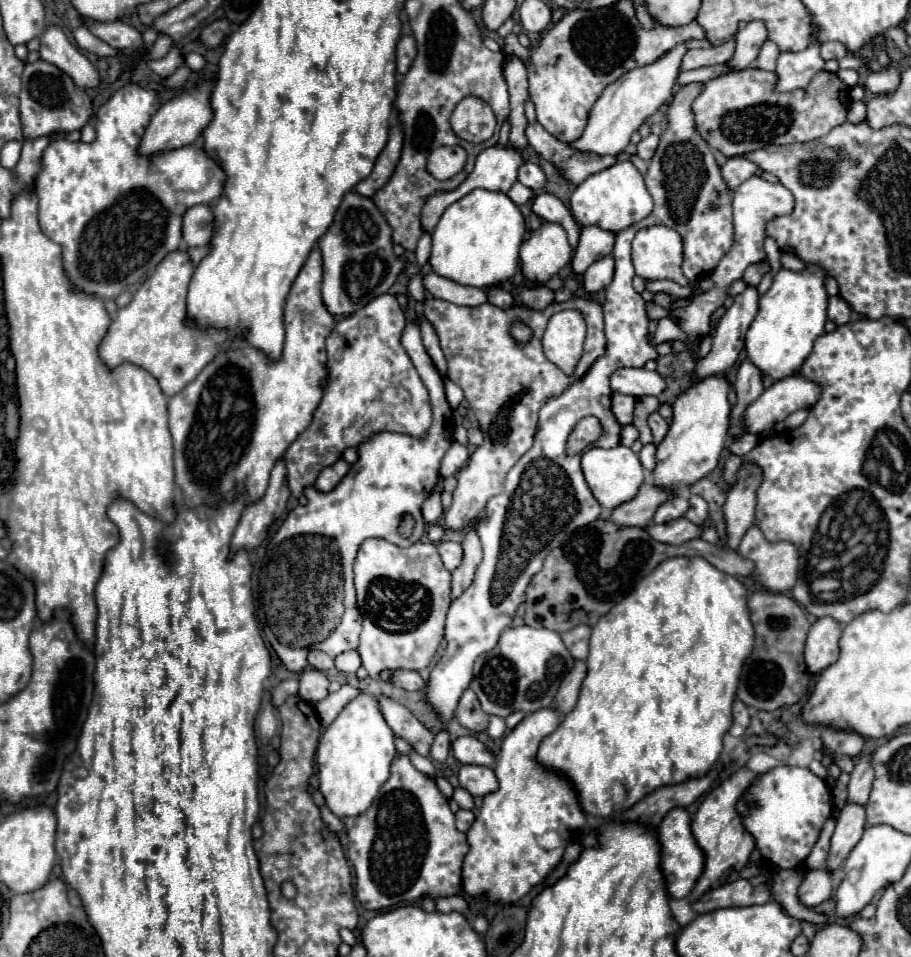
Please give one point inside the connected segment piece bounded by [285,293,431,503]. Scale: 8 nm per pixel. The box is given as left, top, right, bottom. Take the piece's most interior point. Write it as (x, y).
(373, 386)

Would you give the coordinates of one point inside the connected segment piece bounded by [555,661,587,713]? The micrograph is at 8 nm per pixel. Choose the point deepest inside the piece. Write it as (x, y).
(567, 695)

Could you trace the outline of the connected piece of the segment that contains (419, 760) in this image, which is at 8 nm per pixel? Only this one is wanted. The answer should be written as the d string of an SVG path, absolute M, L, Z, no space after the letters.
M411 749L409 751L409 759L411 759L411 763L423 773L423 775L427 775L429 779L435 779L437 775L435 775L435 767L433 767L433 763L431 763L431 759L427 759L427 757L421 757L421 755L415 755L415 751Z

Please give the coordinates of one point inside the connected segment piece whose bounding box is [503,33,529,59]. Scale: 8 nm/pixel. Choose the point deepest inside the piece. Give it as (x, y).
(512, 47)

